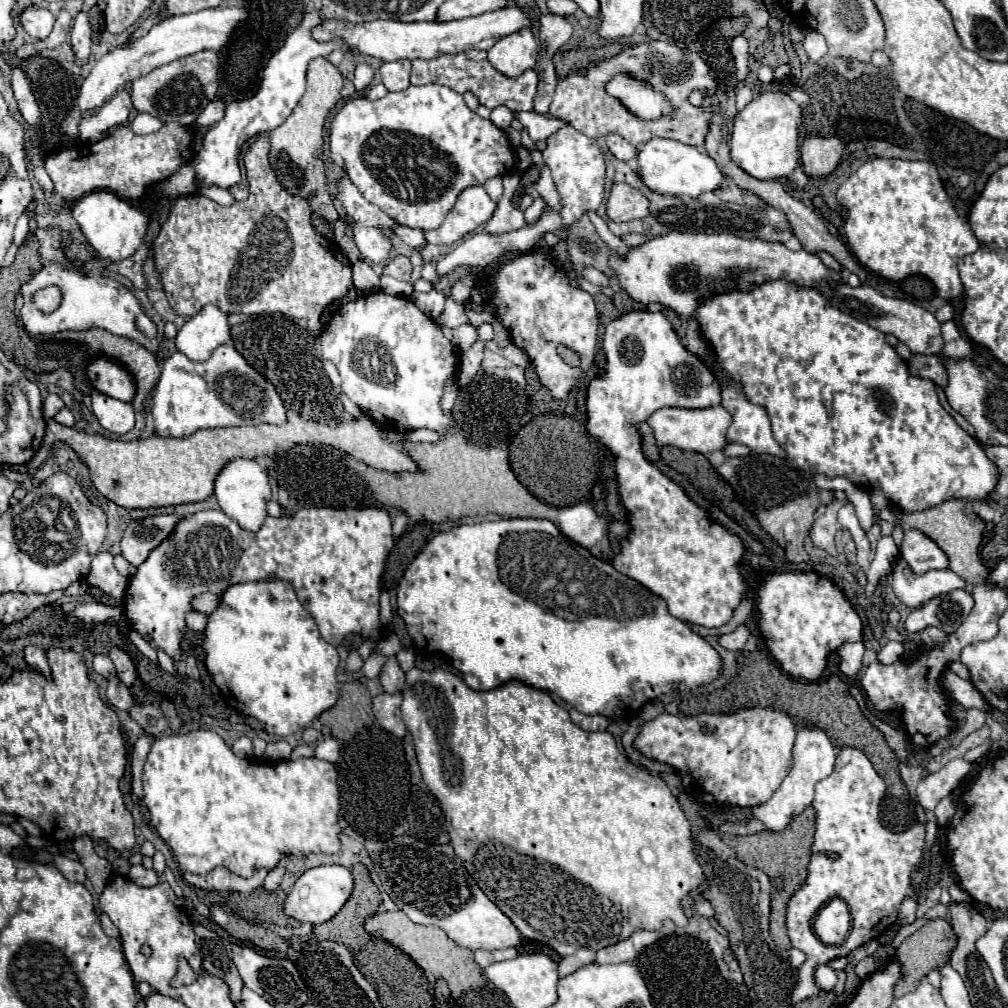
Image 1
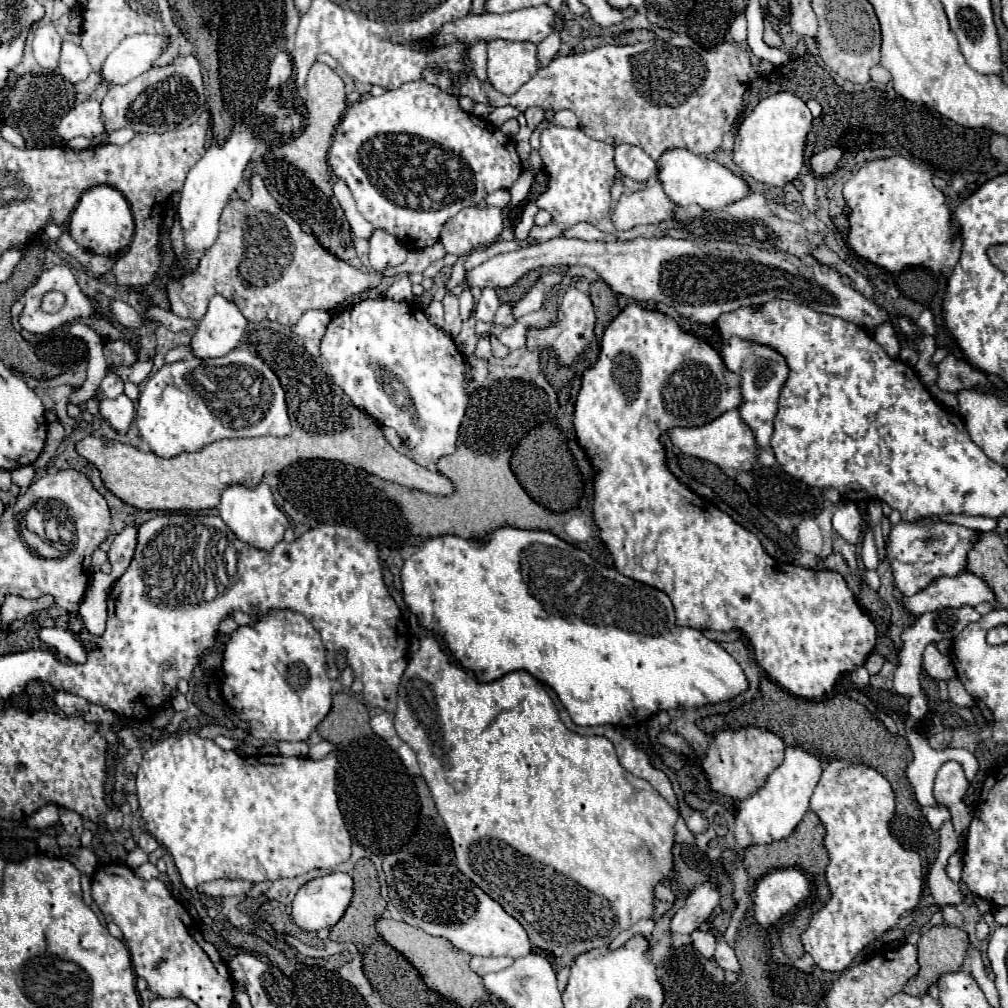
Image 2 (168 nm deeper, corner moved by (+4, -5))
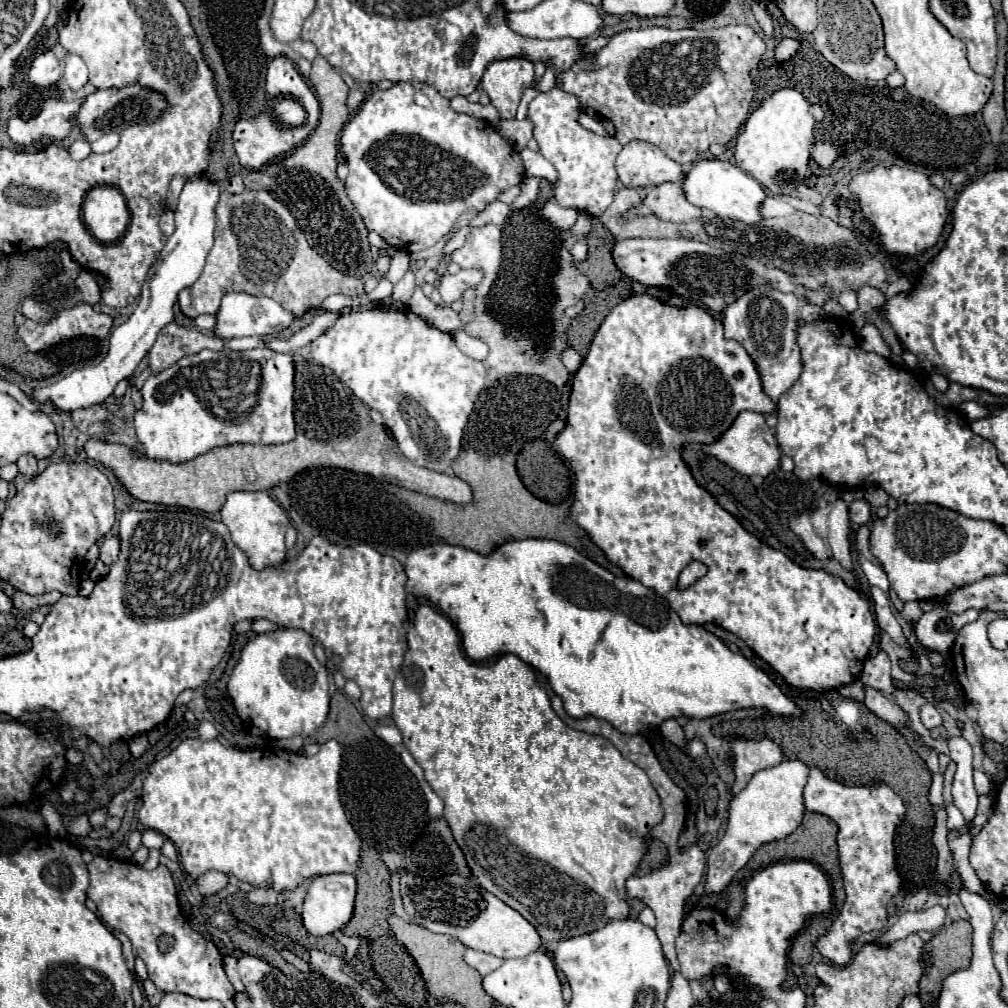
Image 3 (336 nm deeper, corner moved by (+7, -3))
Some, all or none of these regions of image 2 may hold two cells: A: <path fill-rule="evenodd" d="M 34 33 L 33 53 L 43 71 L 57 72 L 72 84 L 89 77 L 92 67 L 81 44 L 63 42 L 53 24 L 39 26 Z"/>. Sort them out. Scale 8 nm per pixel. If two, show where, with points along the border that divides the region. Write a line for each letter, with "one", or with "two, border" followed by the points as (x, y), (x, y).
A: two, border (62, 41), (59, 56), (57, 71)

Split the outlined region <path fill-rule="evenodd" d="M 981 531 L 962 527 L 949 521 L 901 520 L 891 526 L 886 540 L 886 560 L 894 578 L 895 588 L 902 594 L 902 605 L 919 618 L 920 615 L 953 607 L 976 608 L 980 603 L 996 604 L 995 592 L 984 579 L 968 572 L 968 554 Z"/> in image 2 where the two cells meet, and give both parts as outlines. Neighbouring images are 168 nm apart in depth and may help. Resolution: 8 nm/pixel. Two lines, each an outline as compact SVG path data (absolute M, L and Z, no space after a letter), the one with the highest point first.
M929 518L901 520L897 525L891 526L885 552L895 588L900 590L902 596L912 597L941 577L957 577L967 573L969 551L974 548L981 534L981 531L968 529L957 523L932 521Z
M967 572L957 577L941 577L912 597L902 596L905 609L919 618L920 615L953 607L976 608L980 603L996 604L995 592L984 579Z

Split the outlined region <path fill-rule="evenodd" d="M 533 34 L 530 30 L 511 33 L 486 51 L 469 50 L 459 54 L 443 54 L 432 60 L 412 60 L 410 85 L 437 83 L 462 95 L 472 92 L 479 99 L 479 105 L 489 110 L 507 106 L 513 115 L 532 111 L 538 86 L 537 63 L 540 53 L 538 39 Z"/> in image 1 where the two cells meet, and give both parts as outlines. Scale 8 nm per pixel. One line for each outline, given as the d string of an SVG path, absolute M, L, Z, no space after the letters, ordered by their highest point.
M522 30L504 36L487 51L488 62L507 77L519 77L525 70L537 68L539 62L540 45L533 31Z
M469 50L459 54L443 54L432 60L412 60L410 85L423 86L437 83L447 86L459 94L472 92L479 99L479 105L493 110L498 106L507 106L513 115L519 112L529 112L534 109L534 99L538 86L537 68L525 70L519 77L507 77L495 70L488 62L487 51Z

